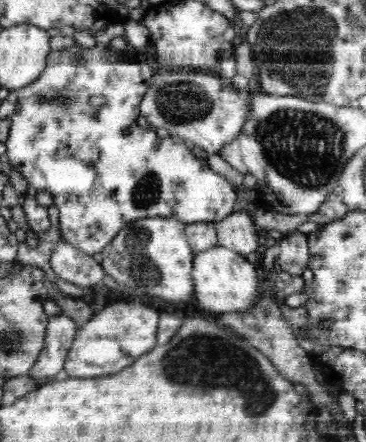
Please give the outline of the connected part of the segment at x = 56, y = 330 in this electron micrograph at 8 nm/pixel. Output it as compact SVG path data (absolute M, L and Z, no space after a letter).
M64 313L48 317L47 322L44 349L34 367L27 371L40 386L63 375L63 365L77 332L76 323Z

